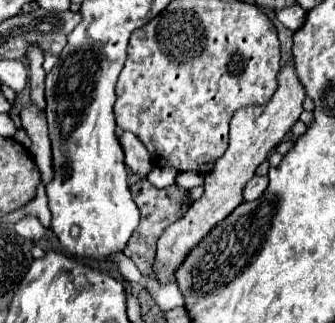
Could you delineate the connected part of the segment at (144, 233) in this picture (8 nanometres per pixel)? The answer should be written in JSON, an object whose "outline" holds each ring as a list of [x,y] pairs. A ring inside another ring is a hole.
{"outline":[[[142,179],[142,181],[134,183],[130,187],[130,191],[132,191],[134,203],[138,205],[138,209],[142,213],[142,219],[140,219],[140,225],[136,227],[136,231],[132,233],[132,237],[130,237],[130,241],[128,241],[126,249],[124,249],[124,255],[130,257],[136,263],[136,267],[140,269],[142,275],[150,275],[152,273],[154,253],[156,253],[156,241],[170,223],[174,223],[176,219],[180,219],[188,211],[188,197],[186,197],[186,191],[178,189],[176,185],[156,189],[148,179]]]}

